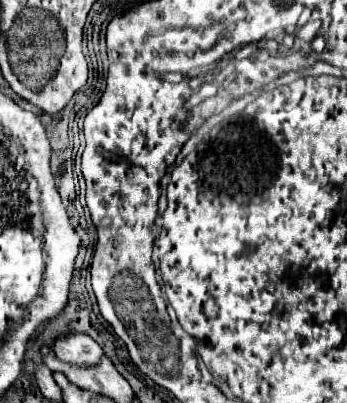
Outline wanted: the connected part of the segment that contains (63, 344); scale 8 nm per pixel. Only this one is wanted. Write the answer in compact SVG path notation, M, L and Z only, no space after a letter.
M67 334L65 338L55 342L55 356L73 366L93 366L101 360L101 346L89 338L87 334Z

